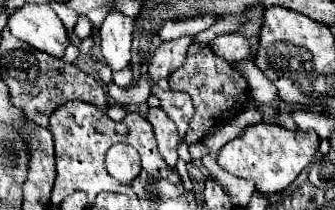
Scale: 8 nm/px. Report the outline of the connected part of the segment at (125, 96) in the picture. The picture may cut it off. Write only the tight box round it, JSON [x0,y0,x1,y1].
[108,78,150,104]

